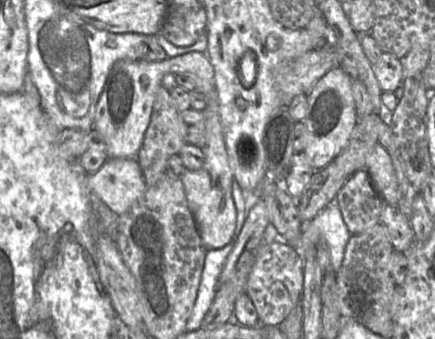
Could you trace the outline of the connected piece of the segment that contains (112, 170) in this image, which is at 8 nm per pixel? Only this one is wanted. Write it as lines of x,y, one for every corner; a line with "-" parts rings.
111,158
99,170
88,173
87,186
120,215
130,209
148,185
137,158

